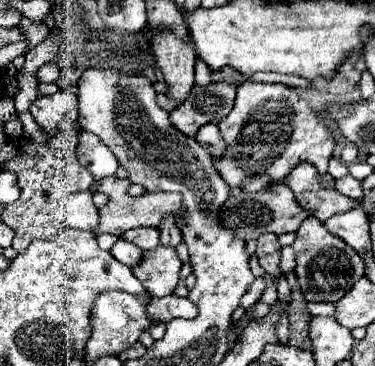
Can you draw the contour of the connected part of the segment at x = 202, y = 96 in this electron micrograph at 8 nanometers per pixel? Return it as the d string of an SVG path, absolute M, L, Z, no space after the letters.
M212 82L210 86L194 86L188 100L180 104L172 114L172 124L186 136L196 136L198 128L218 120L230 114L230 108L234 108L236 98L236 86L226 82Z

